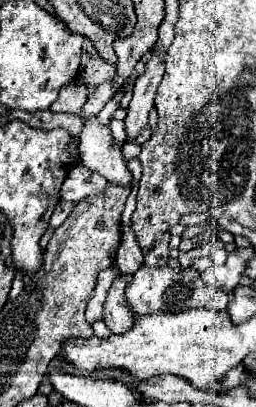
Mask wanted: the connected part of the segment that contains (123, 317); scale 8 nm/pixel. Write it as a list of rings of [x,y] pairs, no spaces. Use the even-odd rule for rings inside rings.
[[[120,273],[114,279],[108,291],[108,299],[104,303],[104,323],[110,327],[112,333],[124,333],[126,329],[130,329],[130,325],[134,325],[134,315],[130,313],[124,297],[124,289],[128,283],[130,275]]]

